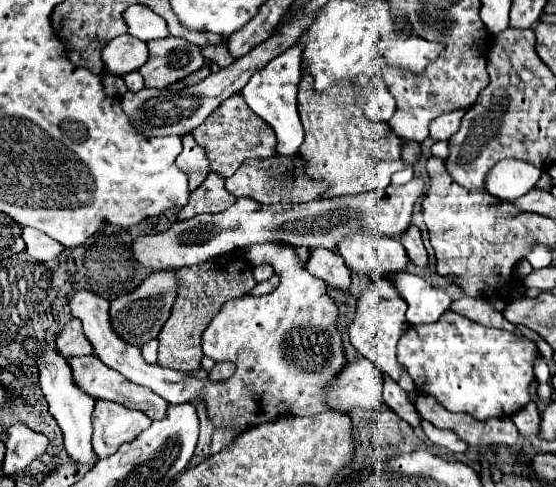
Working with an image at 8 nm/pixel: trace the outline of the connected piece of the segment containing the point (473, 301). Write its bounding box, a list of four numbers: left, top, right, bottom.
[448,298,514,330]

